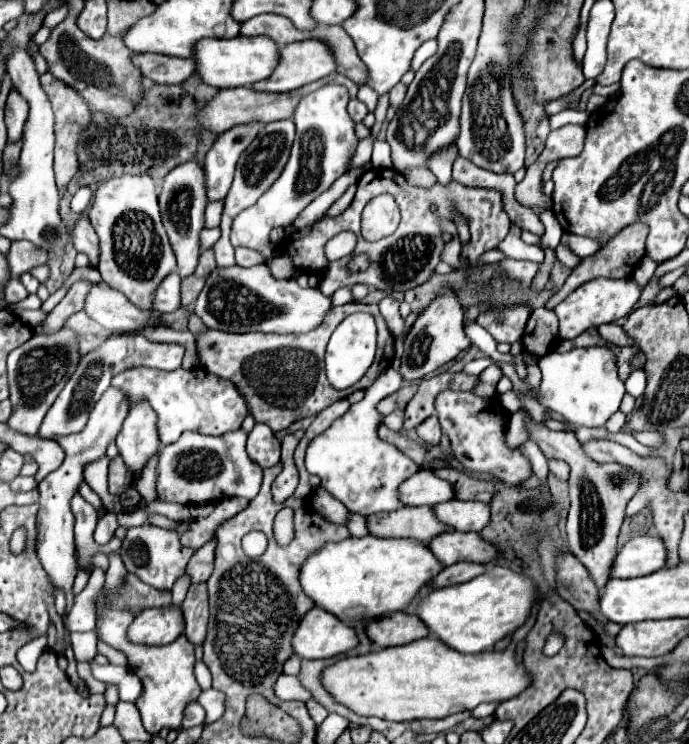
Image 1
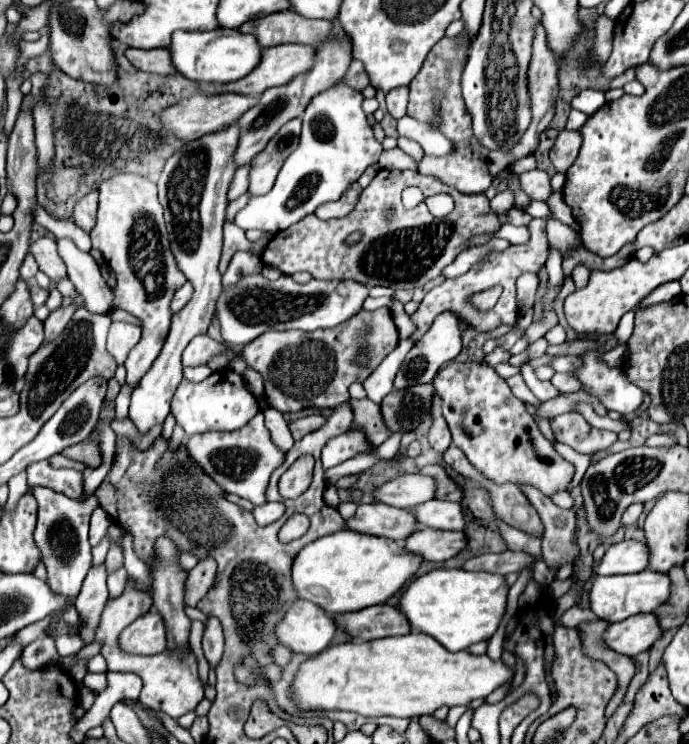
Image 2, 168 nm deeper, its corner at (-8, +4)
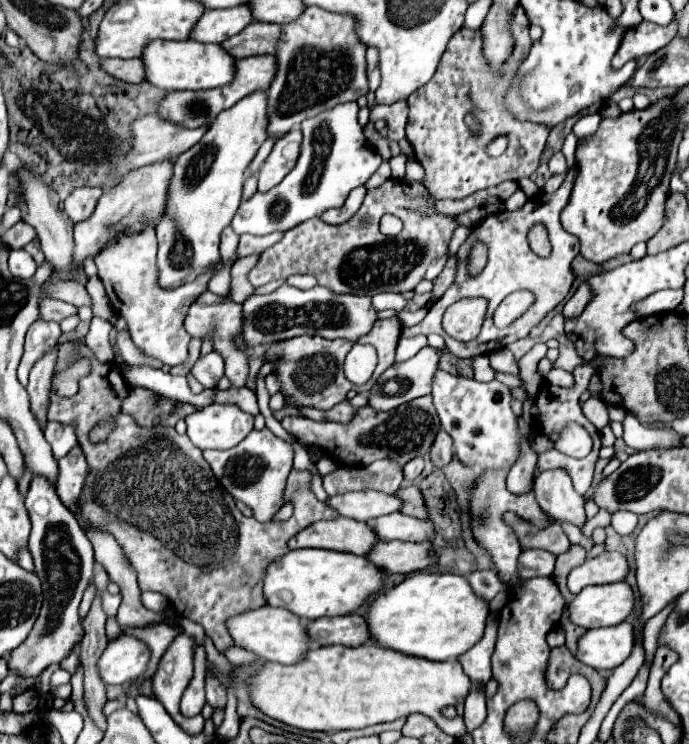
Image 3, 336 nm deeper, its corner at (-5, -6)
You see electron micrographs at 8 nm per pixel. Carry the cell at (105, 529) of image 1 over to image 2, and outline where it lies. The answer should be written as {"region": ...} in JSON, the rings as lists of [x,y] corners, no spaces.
{"region":[[[112,544],[105,560],[107,573],[110,574],[123,566],[123,554],[120,546]]]}

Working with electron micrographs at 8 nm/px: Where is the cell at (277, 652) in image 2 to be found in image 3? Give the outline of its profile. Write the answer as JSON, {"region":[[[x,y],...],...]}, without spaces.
{"region":[[[237,646],[227,648],[227,650],[223,652],[223,656],[225,656],[229,662],[233,662],[233,664],[253,664],[253,662],[257,660],[257,656],[249,656],[249,652],[245,652],[243,648],[237,648]]]}

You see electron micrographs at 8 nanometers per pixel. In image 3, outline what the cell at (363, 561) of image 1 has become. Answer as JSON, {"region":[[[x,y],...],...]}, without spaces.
{"region":[[[289,550],[275,558],[265,572],[263,594],[267,604],[287,608],[309,622],[321,616],[343,616],[357,610],[369,596],[383,588],[383,574],[365,556],[353,556],[333,550]]]}

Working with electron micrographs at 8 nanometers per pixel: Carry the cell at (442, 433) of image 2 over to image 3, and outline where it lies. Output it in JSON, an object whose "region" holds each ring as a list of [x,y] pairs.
{"region":[[[439,432],[433,446],[431,446],[431,462],[437,466],[437,468],[443,468],[451,462],[453,458],[453,440],[447,432]]]}

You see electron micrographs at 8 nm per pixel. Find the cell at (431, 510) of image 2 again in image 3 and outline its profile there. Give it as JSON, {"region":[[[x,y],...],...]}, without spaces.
{"region":[[[393,512],[387,516],[379,516],[371,520],[371,526],[377,534],[377,538],[389,542],[389,540],[403,540],[403,542],[423,542],[429,532],[429,524],[425,520],[413,520],[401,512]]]}

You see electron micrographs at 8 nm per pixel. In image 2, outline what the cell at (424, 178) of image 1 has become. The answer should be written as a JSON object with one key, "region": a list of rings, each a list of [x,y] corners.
{"region":[[[394,148],[394,150],[386,150],[382,152],[380,156],[380,162],[378,162],[380,168],[402,168],[402,170],[416,170],[418,168],[418,162],[412,160],[408,154],[404,154],[402,150]]]}

